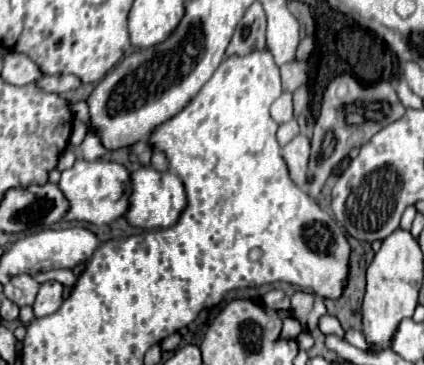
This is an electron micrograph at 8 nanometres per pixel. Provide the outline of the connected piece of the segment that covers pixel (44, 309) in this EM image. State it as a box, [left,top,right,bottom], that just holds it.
[33,282,63,318]

